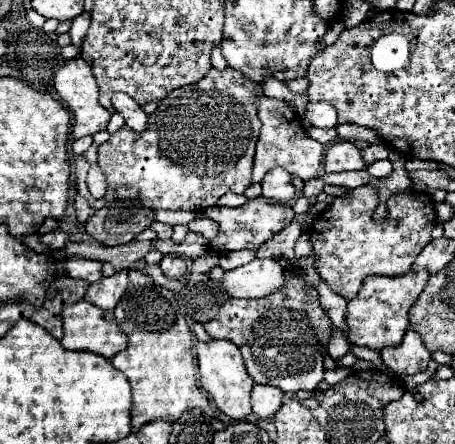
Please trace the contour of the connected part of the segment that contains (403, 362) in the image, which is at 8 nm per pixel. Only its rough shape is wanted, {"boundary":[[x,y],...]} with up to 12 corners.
{"boundary":[[408,328],[398,346],[380,350],[398,376],[426,370],[430,352]]}

